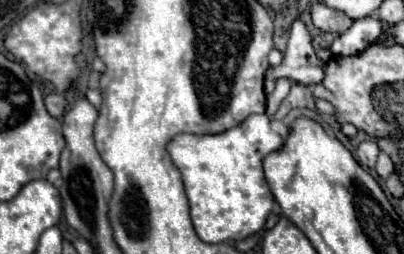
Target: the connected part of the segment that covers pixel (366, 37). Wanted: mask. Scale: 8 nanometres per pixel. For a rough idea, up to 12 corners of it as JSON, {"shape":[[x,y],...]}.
{"shape":[[364,17],[338,35],[332,55],[356,55],[380,39],[380,19]]}

